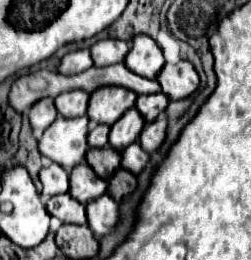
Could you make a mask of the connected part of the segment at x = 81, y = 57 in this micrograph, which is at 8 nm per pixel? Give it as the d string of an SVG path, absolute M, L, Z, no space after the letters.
M81 49L81 51L67 53L67 55L61 59L57 71L59 71L61 75L75 75L75 73L81 73L81 71L85 71L85 69L89 69L89 67L93 67L91 53L89 53L89 49Z

